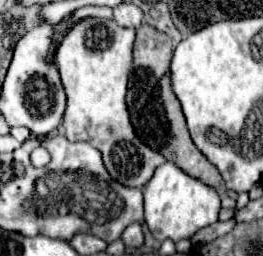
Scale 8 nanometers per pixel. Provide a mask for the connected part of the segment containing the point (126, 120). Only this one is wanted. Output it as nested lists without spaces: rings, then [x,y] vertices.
[[[85,18],[63,36],[55,60],[67,92],[67,110],[63,116],[67,138],[71,142],[85,140],[93,144],[103,154],[111,178],[119,184],[141,188],[149,182],[155,168],[165,162],[165,156],[159,156],[159,152],[139,140],[125,104],[133,42],[133,28],[123,28],[115,20]]]

